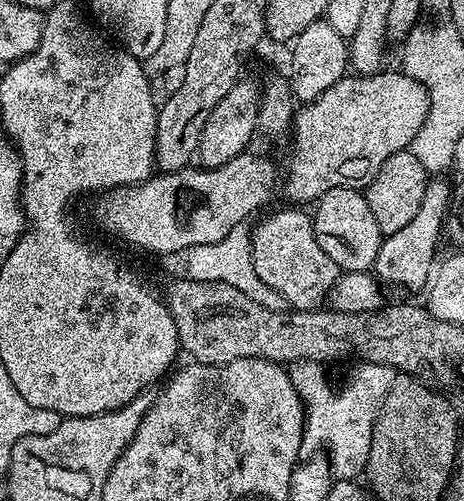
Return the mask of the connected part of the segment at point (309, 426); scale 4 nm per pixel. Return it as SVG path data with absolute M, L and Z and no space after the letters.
M302 360L295 365L296 372L294 368L291 373L294 386L306 405L300 455L307 458L323 450L332 463L333 477L341 480L356 480L365 471L375 418L394 377L394 370L390 366L364 362L359 367L361 368L349 378L348 385L337 392L328 385L323 363Z

